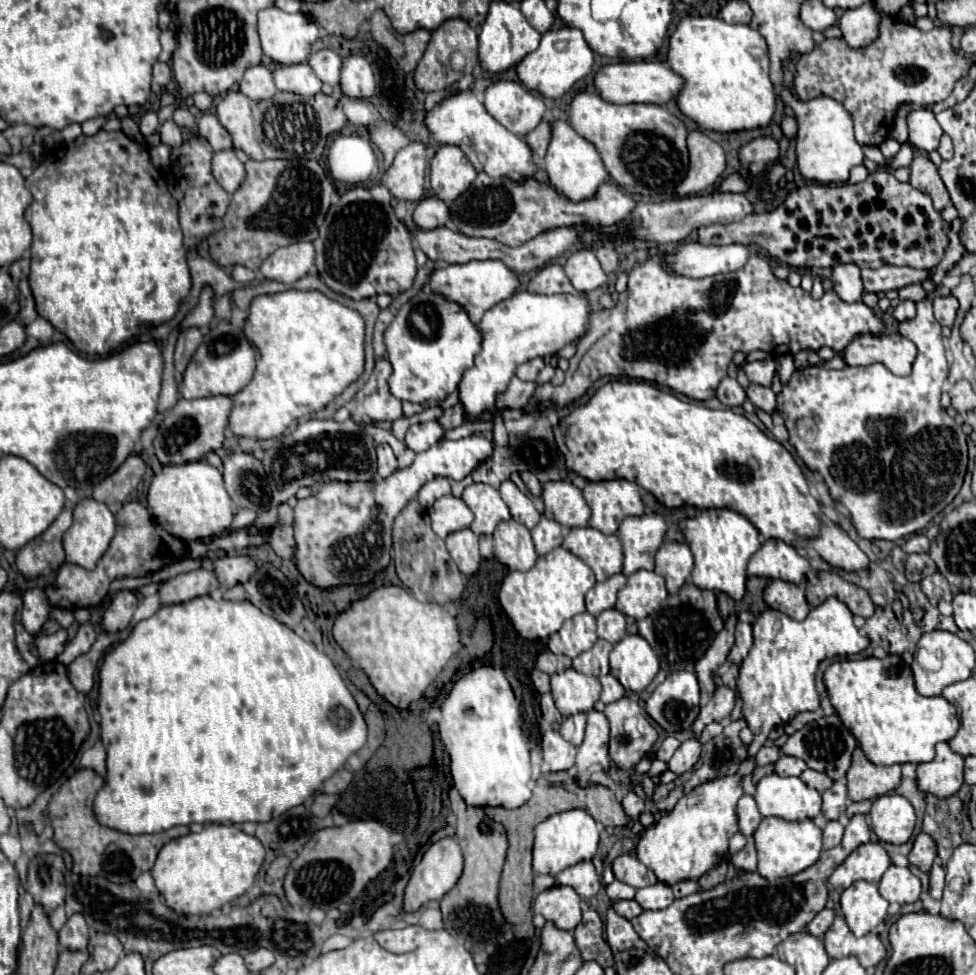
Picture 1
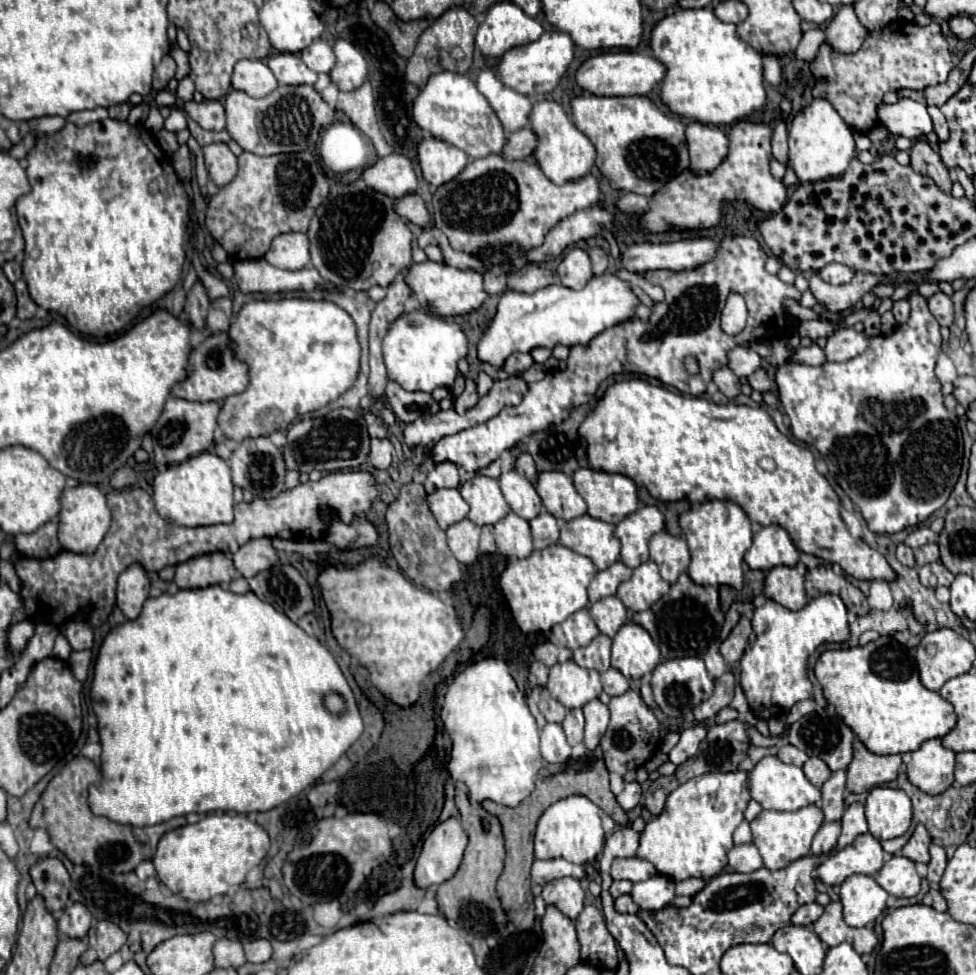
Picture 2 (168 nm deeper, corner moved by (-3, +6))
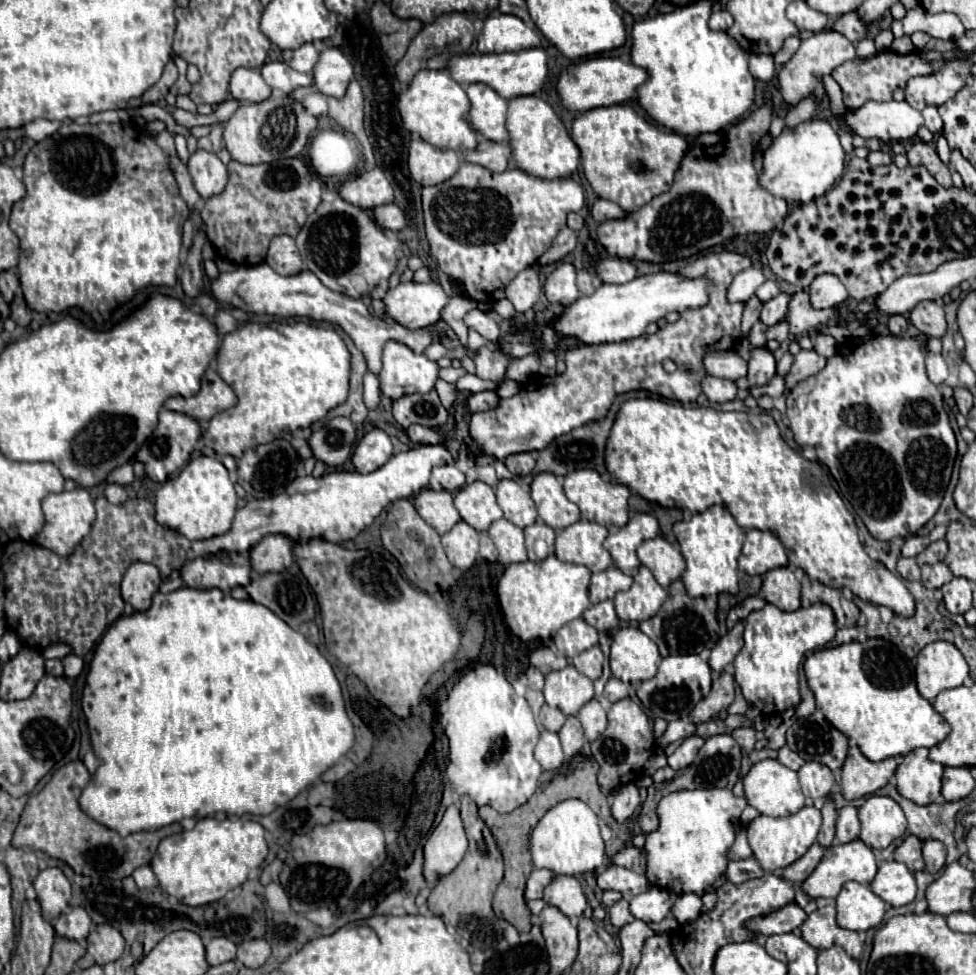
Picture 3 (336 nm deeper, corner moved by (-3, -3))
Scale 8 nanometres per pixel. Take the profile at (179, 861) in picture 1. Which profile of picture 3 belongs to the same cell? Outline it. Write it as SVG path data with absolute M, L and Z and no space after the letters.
M201 819L195 829L183 831L181 835L167 837L159 843L159 849L151 861L151 869L161 885L161 889L167 895L177 897L181 903L197 907L207 905L213 901L223 899L231 889L243 885L247 881L247 875L251 869L257 869L267 857L267 841L265 841L265 829L255 821L217 821L217 819Z

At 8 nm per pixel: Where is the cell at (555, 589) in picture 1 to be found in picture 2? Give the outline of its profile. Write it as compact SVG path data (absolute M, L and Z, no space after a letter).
M561 544L547 546L543 550L533 550L529 558L511 560L509 566L503 570L499 586L507 598L511 614L517 626L529 632L541 632L557 646L567 646L565 624L569 622L571 614L585 608L587 600L587 586L595 576L595 566L587 556L581 556Z

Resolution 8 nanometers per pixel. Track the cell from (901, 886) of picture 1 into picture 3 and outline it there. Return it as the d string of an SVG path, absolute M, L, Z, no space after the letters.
M883 861L875 879L871 881L871 891L891 907L907 905L917 895L915 875L903 863Z

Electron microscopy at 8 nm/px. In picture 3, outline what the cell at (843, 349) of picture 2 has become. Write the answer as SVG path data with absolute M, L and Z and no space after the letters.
M801 351L795 357L795 363L791 371L787 373L787 389L791 389L795 383L807 379L809 375L819 373L825 367L825 357L815 353L815 351Z

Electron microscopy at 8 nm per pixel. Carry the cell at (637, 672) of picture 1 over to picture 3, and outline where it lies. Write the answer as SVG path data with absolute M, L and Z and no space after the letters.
M621 627L613 635L609 665L613 677L625 683L651 679L659 669L659 651L655 643L637 627Z

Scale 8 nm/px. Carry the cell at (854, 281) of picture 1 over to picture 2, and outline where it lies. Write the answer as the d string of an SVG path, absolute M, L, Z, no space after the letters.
M833 262L833 264L827 264L825 268L819 270L819 278L825 280L825 282L829 282L829 284L839 286L839 284L847 284L847 282L851 282L851 278L853 278L853 270L851 270L849 266L843 266L843 264Z

